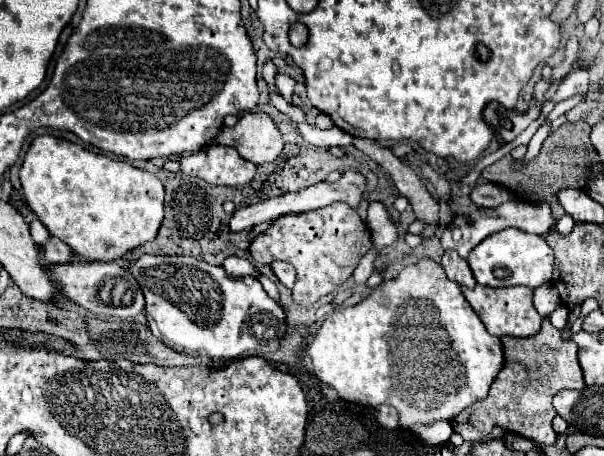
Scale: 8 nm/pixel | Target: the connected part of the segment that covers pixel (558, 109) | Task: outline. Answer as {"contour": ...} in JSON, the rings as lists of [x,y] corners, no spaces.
{"contour":[[[576,95],[565,101],[559,102],[549,114],[549,120],[555,120],[567,111],[577,107],[585,101],[587,95]]]}

